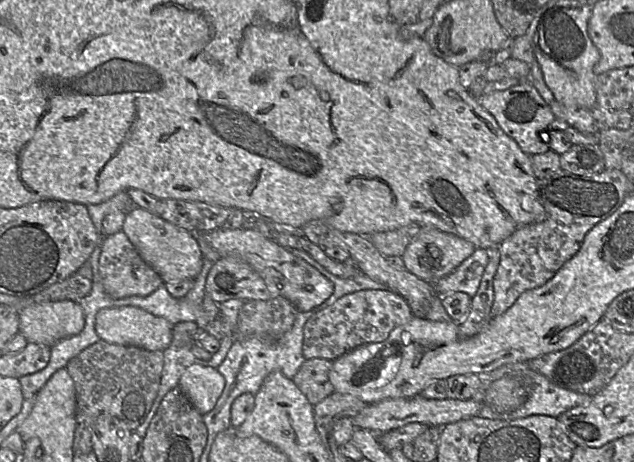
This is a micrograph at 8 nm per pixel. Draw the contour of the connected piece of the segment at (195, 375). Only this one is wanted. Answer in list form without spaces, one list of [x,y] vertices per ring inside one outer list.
[[[192,365],[182,374],[178,388],[202,415],[211,411],[225,387],[225,378],[217,368]]]

